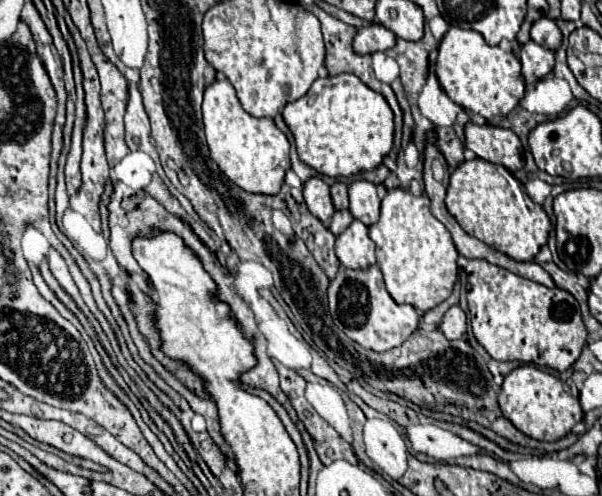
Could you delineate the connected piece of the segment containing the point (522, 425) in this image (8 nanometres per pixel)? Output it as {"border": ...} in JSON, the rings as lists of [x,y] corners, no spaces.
{"border":[[[533,365],[513,369],[501,385],[499,393],[501,411],[521,433],[539,441],[557,441],[565,437],[575,423],[583,419],[579,399],[573,397],[568,384],[551,373],[539,371]]]}

